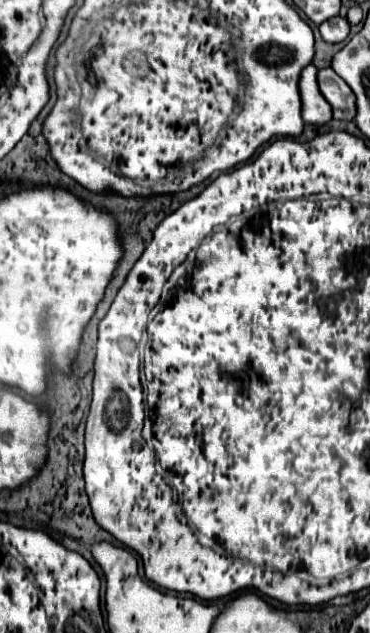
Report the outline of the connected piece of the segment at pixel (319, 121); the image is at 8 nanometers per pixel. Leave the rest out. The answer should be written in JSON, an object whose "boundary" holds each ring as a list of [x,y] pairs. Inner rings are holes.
{"boundary":[[[309,65],[301,73],[299,81],[303,99],[303,121],[311,125],[325,125],[331,119],[331,107],[317,87],[317,67]]]}

